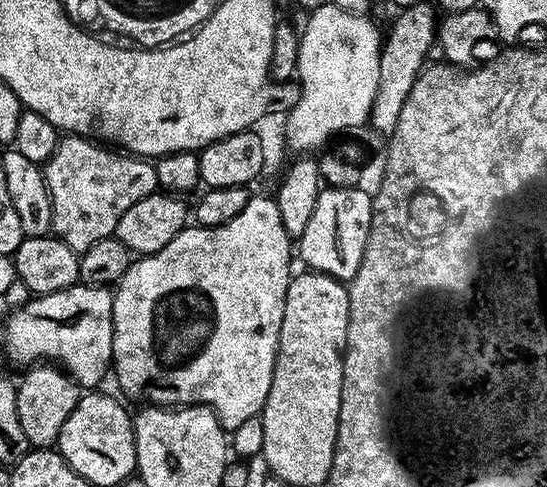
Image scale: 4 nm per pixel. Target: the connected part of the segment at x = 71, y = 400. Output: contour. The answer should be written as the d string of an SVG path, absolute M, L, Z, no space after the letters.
M32 365L25 371L28 372L24 380L19 380L16 389L18 421L22 421L29 448L55 448L60 441L62 425L66 425L66 417L70 417L78 405L82 388L67 371L56 365Z

